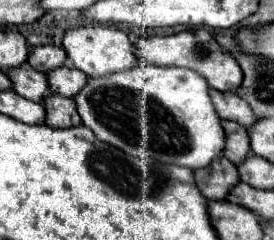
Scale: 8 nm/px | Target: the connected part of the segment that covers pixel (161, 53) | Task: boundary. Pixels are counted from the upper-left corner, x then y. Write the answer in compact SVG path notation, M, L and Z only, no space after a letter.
M196 30L196 32L180 32L172 36L148 36L138 42L138 52L142 60L154 66L184 66L192 68L198 74L202 74L210 88L218 92L234 92L242 84L242 70L238 62L234 60L232 54L220 52L218 44L206 30Z

